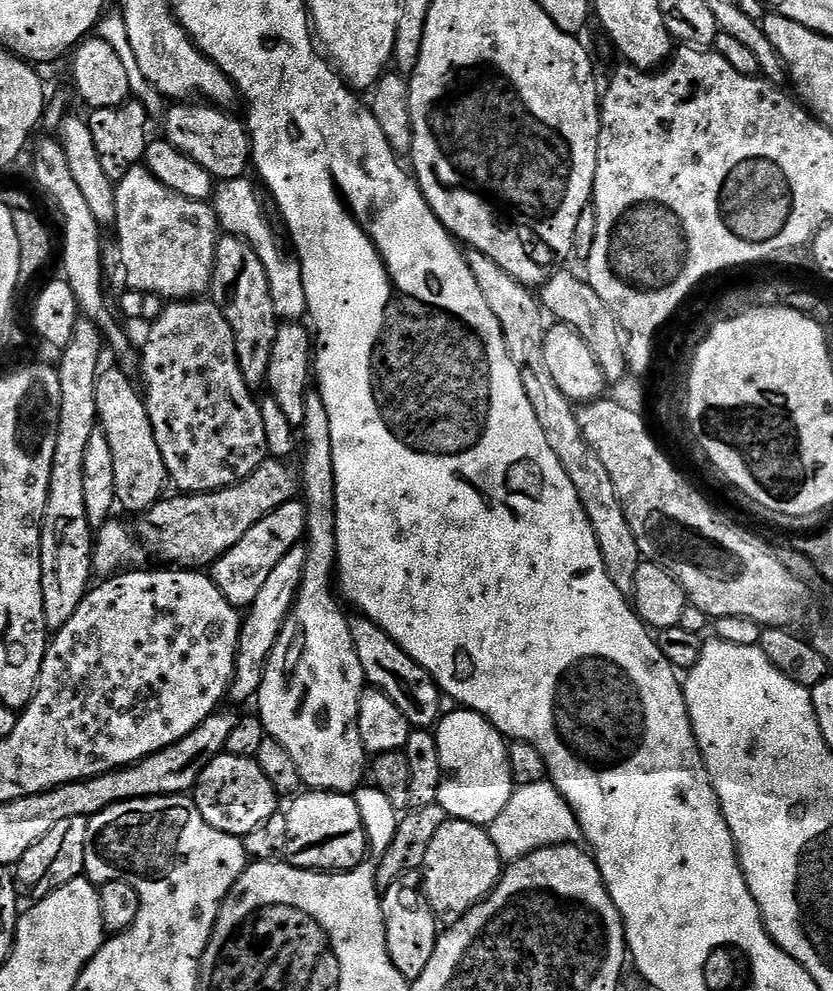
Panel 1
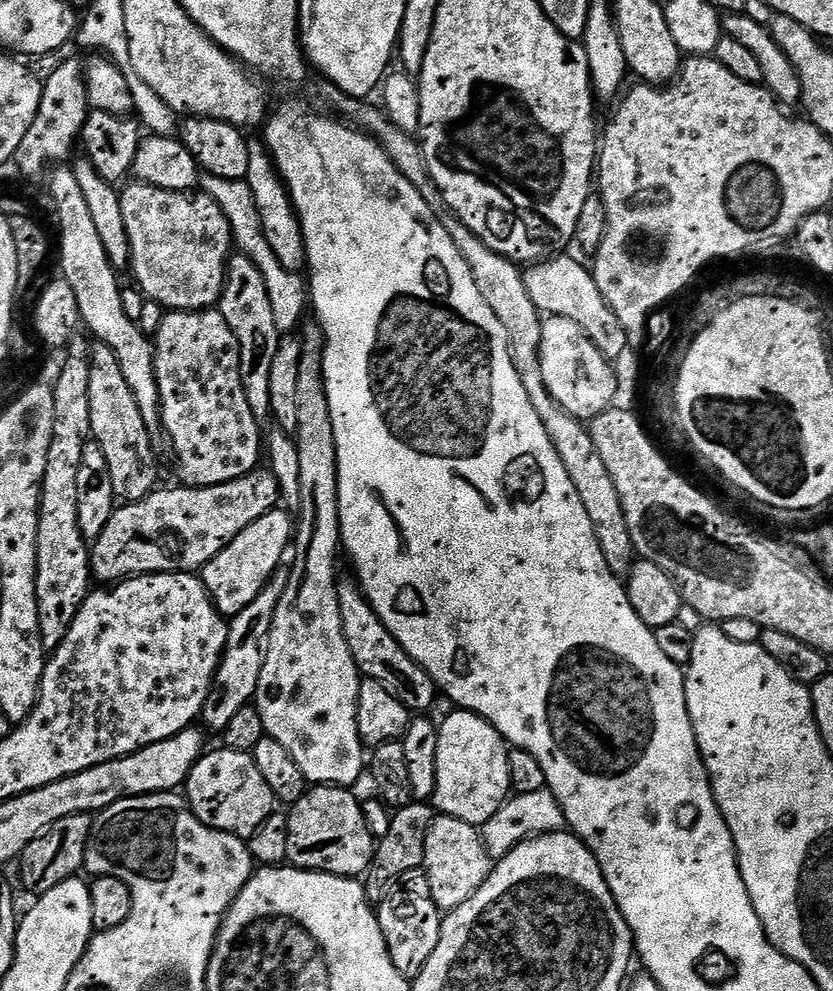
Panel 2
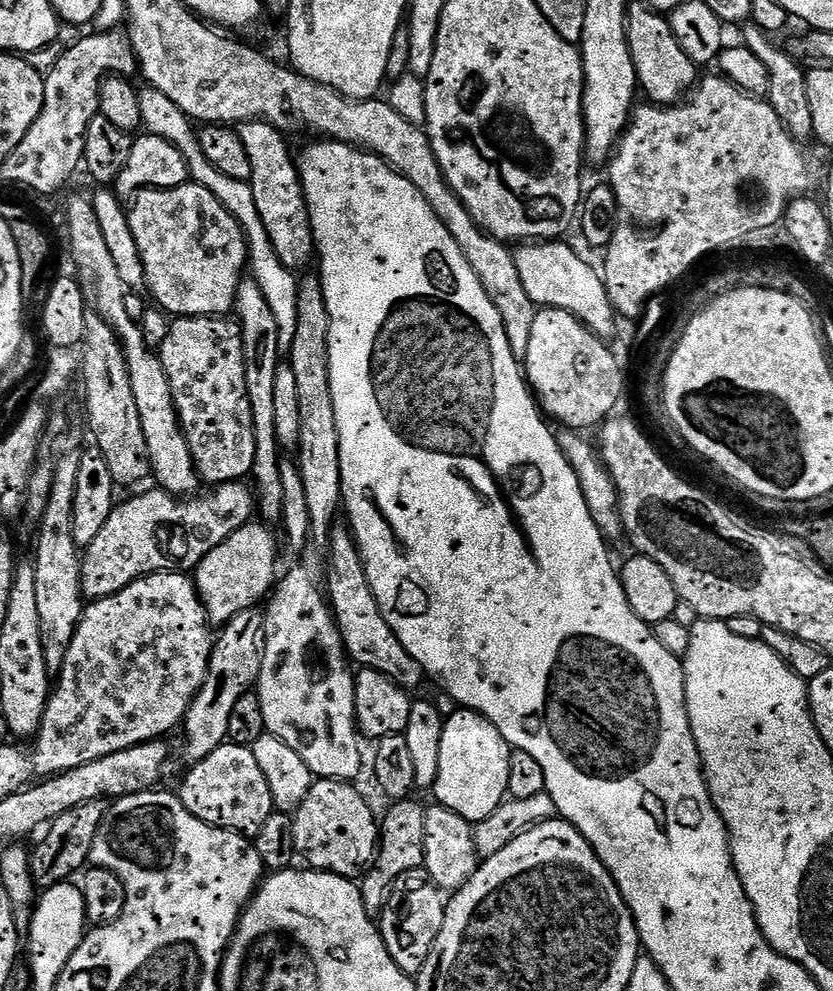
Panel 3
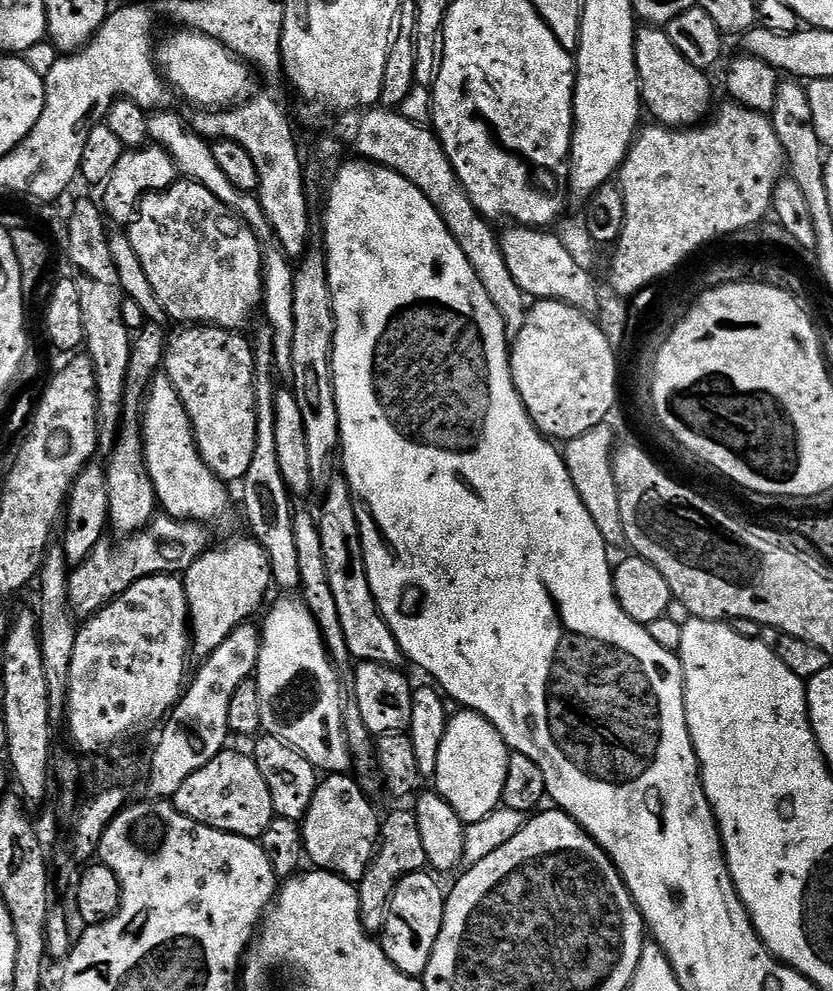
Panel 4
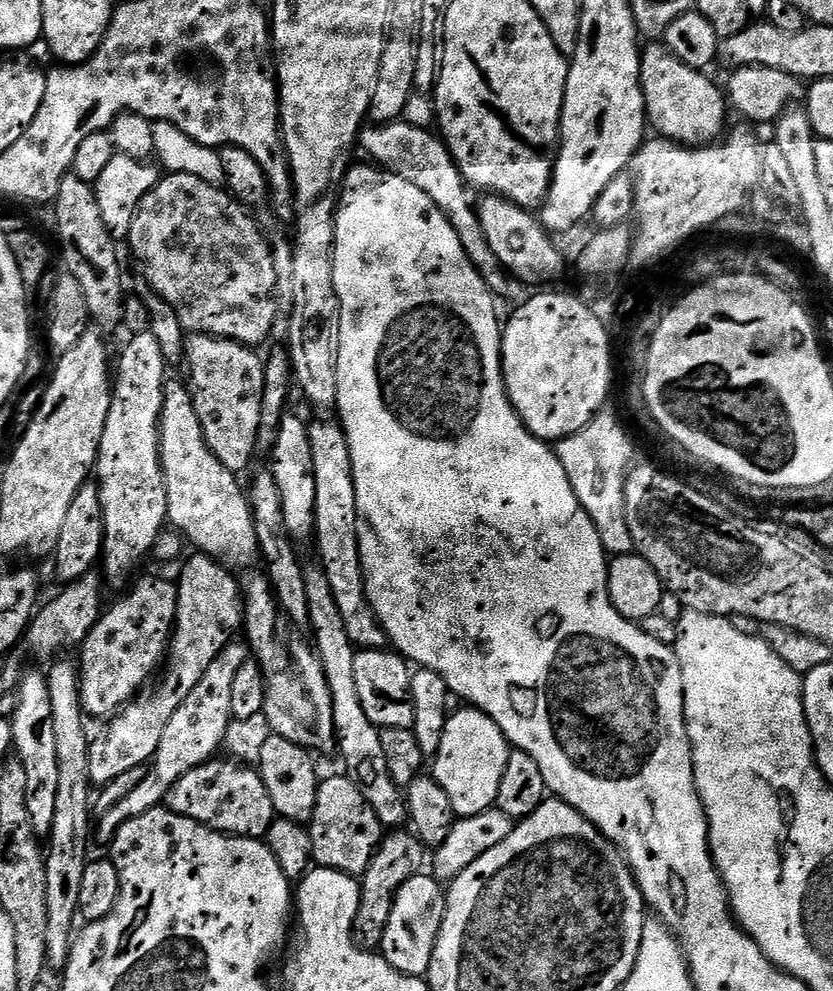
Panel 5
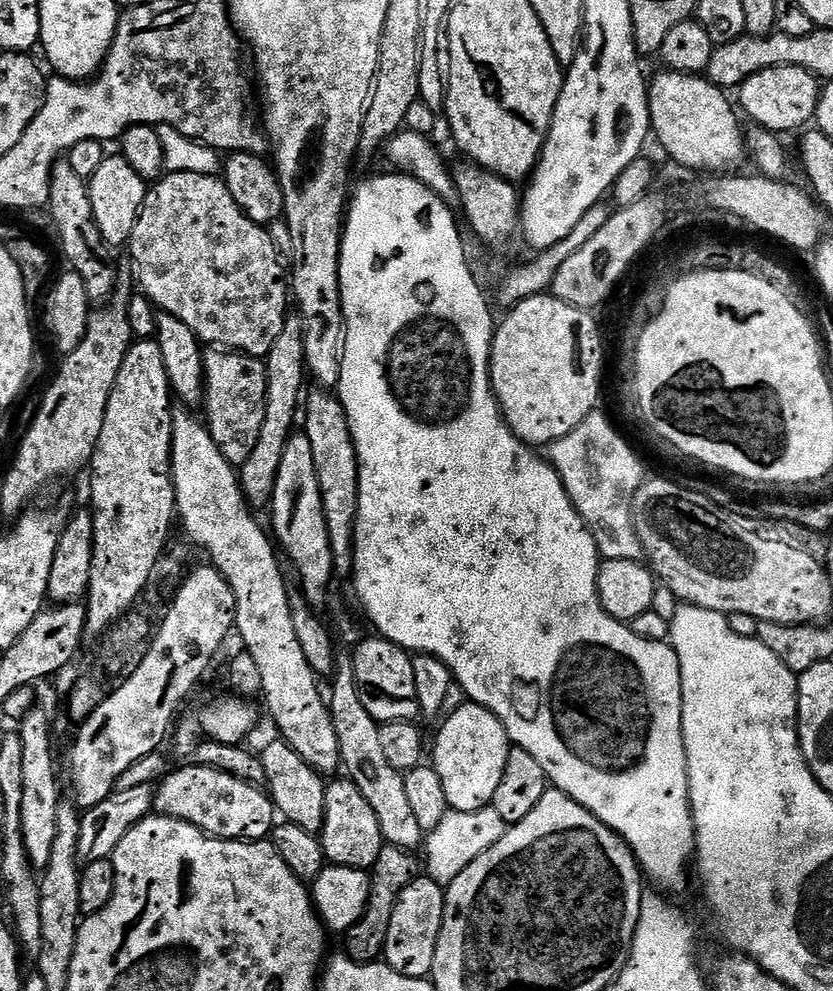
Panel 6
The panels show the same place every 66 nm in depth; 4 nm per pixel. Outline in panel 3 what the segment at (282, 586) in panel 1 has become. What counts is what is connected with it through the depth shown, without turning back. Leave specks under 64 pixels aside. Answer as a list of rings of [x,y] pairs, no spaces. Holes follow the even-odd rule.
[[[259,607],[242,610],[229,624],[219,629],[212,645],[208,673],[199,694],[184,715],[184,756],[189,765],[202,762],[218,746],[228,740],[230,714],[238,698],[253,691],[260,679],[260,654],[264,647],[264,613]]]

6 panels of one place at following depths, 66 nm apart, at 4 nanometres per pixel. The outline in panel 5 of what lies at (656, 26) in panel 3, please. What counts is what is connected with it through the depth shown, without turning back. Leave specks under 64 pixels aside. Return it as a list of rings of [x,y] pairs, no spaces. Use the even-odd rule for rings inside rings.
[[[648,42],[643,45],[640,54],[640,85],[644,91],[644,111],[647,123],[653,133],[665,140],[675,140],[685,146],[707,146],[719,141],[725,135],[724,119],[730,113],[725,93],[699,68],[691,68],[683,64],[663,43]]]

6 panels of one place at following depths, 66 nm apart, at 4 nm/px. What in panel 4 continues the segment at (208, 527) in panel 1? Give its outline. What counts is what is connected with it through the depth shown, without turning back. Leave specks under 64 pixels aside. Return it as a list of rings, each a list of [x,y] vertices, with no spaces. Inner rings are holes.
[[[157,515],[145,528],[129,535],[125,544],[111,544],[108,538],[101,540],[98,546],[90,552],[86,562],[75,565],[68,574],[68,603],[72,606],[73,616],[81,621],[96,616],[100,611],[107,609],[117,598],[123,596],[134,582],[147,576],[167,576],[169,574],[183,574],[196,559],[207,552],[210,547],[208,541],[209,529],[196,520],[173,520],[170,516]]]

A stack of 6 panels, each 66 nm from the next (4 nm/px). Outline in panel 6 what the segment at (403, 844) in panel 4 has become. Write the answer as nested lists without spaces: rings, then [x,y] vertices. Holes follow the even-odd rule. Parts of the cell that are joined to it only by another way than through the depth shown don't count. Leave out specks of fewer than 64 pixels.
[[[385,844],[378,854],[378,862],[374,862],[374,866],[370,869],[368,904],[360,919],[350,925],[348,931],[342,936],[343,951],[350,959],[358,961],[359,964],[370,964],[383,957],[386,930],[390,926],[390,914],[394,914],[396,896],[402,894],[402,890],[406,890],[406,886],[418,875],[416,860],[412,856],[415,855],[409,849]]]

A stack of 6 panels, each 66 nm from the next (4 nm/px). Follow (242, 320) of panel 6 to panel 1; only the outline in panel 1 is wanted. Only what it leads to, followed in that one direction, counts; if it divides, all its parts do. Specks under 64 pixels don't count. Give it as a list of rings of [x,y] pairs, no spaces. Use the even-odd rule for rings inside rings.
[[[143,163],[134,165],[121,180],[115,181],[115,185],[116,223],[114,225],[114,231],[116,231],[116,237],[114,237],[114,240],[120,250],[122,277],[124,276],[125,282],[128,283],[125,285],[133,292],[143,292],[150,296],[163,296],[165,301],[168,302],[179,302],[203,297],[212,287],[212,276],[216,273],[216,247],[220,245],[220,238],[222,235],[222,229],[216,217],[215,207],[213,207],[209,201],[191,200],[182,194],[178,194],[174,190],[170,190],[162,182],[158,182],[158,178],[154,178],[152,171]]]

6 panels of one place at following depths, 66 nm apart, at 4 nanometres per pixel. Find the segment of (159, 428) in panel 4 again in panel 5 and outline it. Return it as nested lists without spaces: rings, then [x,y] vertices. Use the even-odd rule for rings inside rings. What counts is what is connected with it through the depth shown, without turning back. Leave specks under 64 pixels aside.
[[[169,379],[164,386],[164,401],[160,415],[160,465],[166,482],[166,502],[168,503],[168,524],[193,549],[203,555],[220,561],[225,568],[248,568],[255,560],[261,559],[258,534],[254,532],[254,518],[248,505],[248,493],[245,485],[239,484],[237,473],[226,470],[218,458],[206,446],[206,438],[202,434],[202,422],[198,422],[198,413],[194,410],[194,402],[188,393],[188,385],[183,379]]]

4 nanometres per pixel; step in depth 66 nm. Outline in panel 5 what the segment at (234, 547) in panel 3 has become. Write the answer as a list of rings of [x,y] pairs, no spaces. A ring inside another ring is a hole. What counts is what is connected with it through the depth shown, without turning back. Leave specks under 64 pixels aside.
[[[189,555],[183,561],[184,569],[178,579],[178,610],[176,622],[172,625],[172,643],[158,679],[147,690],[141,691],[136,699],[125,704],[119,714],[111,717],[107,721],[108,729],[88,745],[93,785],[103,786],[114,782],[118,774],[145,767],[151,761],[158,750],[158,742],[162,742],[166,722],[174,718],[174,710],[178,710],[186,694],[198,686],[210,662],[222,654],[227,644],[233,643],[235,636],[232,635],[241,631],[244,623],[241,581],[235,580],[232,577],[235,575],[211,556],[192,555],[196,556]]]

